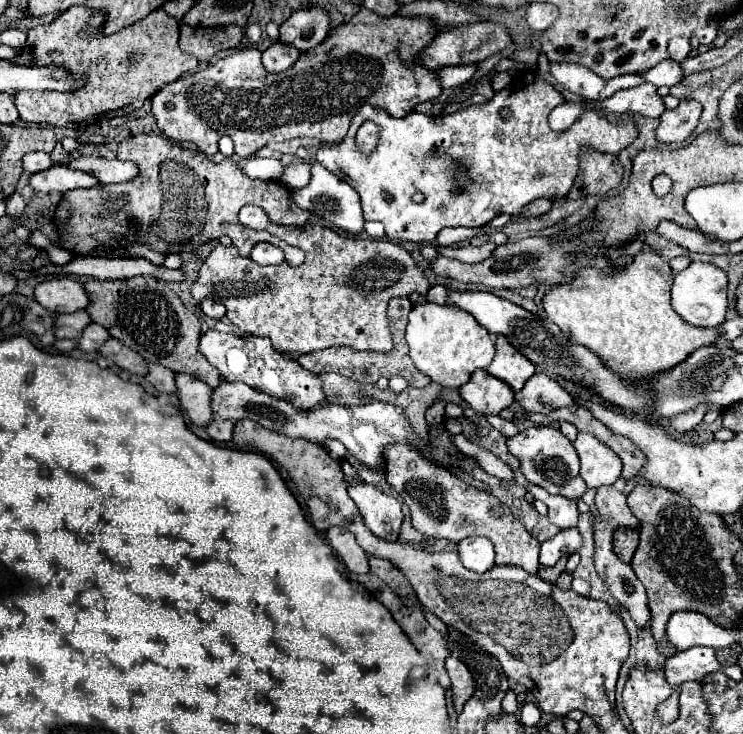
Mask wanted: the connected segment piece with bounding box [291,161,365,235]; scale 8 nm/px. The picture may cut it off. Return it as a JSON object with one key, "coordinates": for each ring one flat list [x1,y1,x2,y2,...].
{"coordinates":[[317,161,311,163,311,181,309,181,309,185,303,187,303,189,293,189,291,197,295,199,295,203,301,209,311,211,319,219,325,219,325,221,341,227,343,231,347,231,351,235,359,235,363,231,363,221,365,219,363,219,363,211,361,211,361,203,359,203,357,191,349,183,345,183,339,177,335,177,333,173,329,173]]}

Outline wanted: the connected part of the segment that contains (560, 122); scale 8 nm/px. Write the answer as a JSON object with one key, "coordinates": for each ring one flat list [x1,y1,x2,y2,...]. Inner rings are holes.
{"coordinates":[[569,101,569,103,563,103,563,105,555,107,549,115,549,127,553,131,569,129,575,123,575,119,583,113,583,109,585,109,585,103,581,103,581,101,579,103]]}

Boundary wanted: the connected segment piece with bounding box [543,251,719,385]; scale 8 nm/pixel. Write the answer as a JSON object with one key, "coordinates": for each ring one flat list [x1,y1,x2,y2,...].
{"coordinates":[[647,251,633,257,633,263,623,267,617,275,601,275,595,269,579,271,573,283,553,287,545,299,543,309,551,323,555,323,573,343,587,347,599,359,617,373,627,383,645,383,655,375,673,369,675,365,683,363,695,349,713,345,719,339,717,329,703,329,685,323,671,307,671,285,673,285,673,271,661,259,661,255]]}

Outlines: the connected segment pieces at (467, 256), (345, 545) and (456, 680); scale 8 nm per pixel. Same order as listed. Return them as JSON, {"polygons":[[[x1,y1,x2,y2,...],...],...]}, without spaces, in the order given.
{"polygons":[[[487,242,482,246,467,246,463,248,436,247,439,255,454,258,465,263,473,264,481,262,491,256,496,245,493,242]],[[331,527,327,531,327,541,337,551,337,555,345,561,351,573,369,573,367,553,355,541,355,535,343,527]],[[449,657,445,661,445,667,447,667,447,673,449,673,449,679,451,679,451,689,453,689,453,703,455,703,455,711,459,713,465,705,467,699,471,699,473,695,473,677,467,669,465,663]]]}

